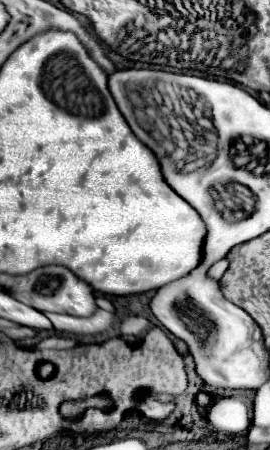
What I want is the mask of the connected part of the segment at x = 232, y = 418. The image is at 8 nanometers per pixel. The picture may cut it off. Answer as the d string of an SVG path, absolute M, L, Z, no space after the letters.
M221 398L207 410L207 420L223 432L243 434L251 428L251 416L247 406L239 398Z

